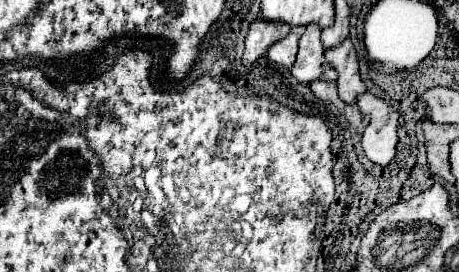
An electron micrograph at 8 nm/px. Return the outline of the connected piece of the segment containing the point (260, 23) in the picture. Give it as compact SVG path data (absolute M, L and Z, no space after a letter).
M254 19L250 23L248 35L246 35L246 49L244 49L244 57L242 63L248 67L252 63L256 63L266 49L274 43L280 41L282 37L286 37L286 33L290 31L290 25L286 25L284 21L266 21L266 19Z

